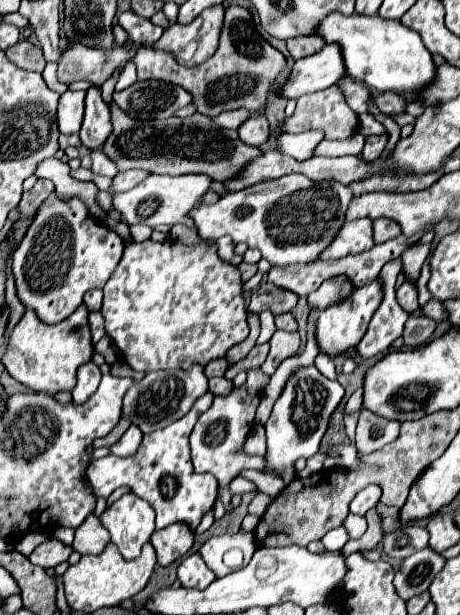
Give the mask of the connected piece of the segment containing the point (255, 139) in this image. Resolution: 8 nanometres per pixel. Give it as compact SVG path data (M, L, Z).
M262 114L250 116L240 128L238 128L238 136L242 142L250 144L250 146L262 146L268 138L268 122Z

